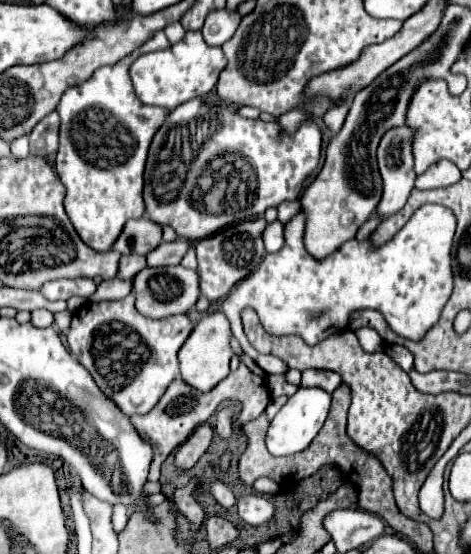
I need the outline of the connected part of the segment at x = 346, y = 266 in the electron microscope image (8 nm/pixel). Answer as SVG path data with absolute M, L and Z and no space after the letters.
M423 205L419 207L411 219L383 245L373 245L371 237L359 241L357 237L343 243L339 251L327 255L327 259L315 259L303 247L303 229L305 229L305 215L303 211L297 213L289 223L285 223L285 247L277 253L269 253L260 265L251 271L221 303L221 311L227 315L231 323L231 331L239 341L243 353L248 355L267 373L287 373L287 363L273 355L264 355L256 351L243 333L241 311L251 307L257 311L263 327L271 335L299 335L305 339L307 345L317 345L331 333L339 333L349 327L351 315L363 309L375 309L385 315L389 327L409 341L419 341L433 323L439 321L439 315L451 295L453 279L451 279L451 241L455 233L455 215L451 209L443 205Z

